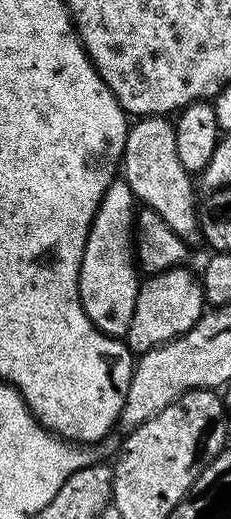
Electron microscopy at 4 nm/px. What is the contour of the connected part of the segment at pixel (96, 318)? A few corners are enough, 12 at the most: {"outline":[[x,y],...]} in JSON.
{"outline":[[111,182],[93,219],[79,298],[100,332],[135,314],[135,197]]}

